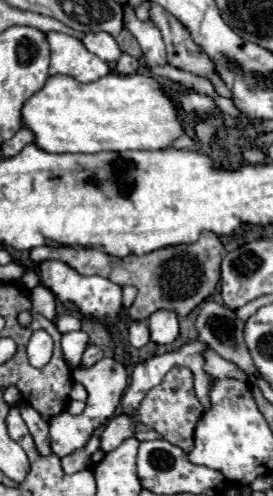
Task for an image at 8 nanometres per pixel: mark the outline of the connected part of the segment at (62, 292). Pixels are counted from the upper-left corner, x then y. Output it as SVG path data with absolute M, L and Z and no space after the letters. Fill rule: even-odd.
M44 260L38 266L38 276L40 276L40 284L44 288L48 288L60 302L74 302L74 304L78 304L78 310L84 316L94 316L94 318L100 318L100 320L104 320L108 324L120 320L122 290L120 290L118 284L110 282L108 278L102 278L102 276L82 276L74 268L70 268L66 262L60 262L60 260Z

